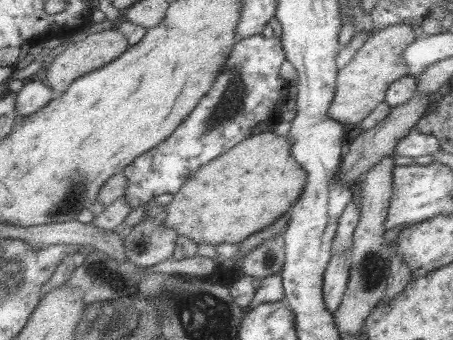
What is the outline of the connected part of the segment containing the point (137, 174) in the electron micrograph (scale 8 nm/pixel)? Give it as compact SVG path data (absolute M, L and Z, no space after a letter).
M261 34L238 39L211 88L196 103L190 114L161 144L134 158L132 163L125 166L122 172L128 184L126 184L123 196L132 211L138 206L152 201L155 196L174 195L202 165L210 163L214 158L233 148L242 139L248 138L252 134L252 128L261 124L269 127L278 120L281 106L288 99L289 88L288 82L279 73L280 65L285 61L284 49L279 40L280 37L276 38L273 35L273 37L266 38Z

